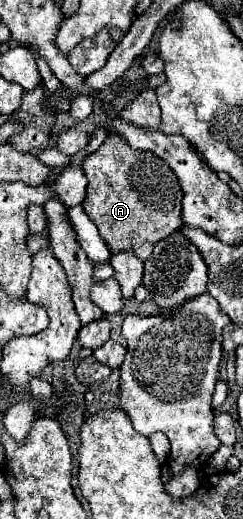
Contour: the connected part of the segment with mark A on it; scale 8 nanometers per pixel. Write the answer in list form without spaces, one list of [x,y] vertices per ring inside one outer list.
[[[112,133],[100,145],[98,151],[84,157],[82,171],[88,179],[86,199],[84,199],[82,207],[88,213],[88,217],[96,223],[102,239],[106,241],[106,245],[112,253],[132,251],[140,261],[146,261],[146,257],[152,253],[154,245],[160,239],[172,235],[176,229],[182,227],[182,189],[178,185],[176,175],[156,155],[132,149],[128,145],[128,141],[124,137],[120,137],[118,133]]]

